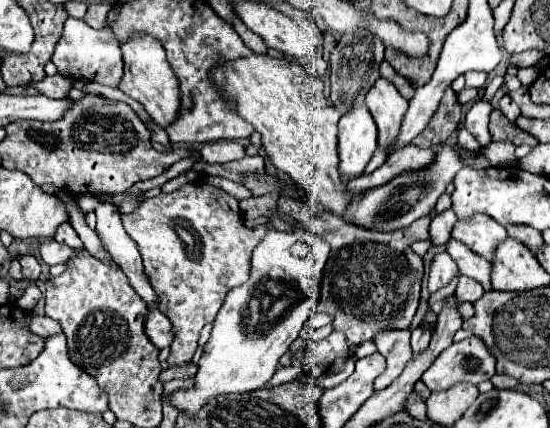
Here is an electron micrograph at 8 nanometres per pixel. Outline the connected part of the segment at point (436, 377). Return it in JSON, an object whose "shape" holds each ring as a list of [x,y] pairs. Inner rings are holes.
{"shape":[[[470,336],[458,344],[452,344],[438,358],[432,366],[422,374],[422,382],[428,386],[430,392],[448,390],[458,382],[480,384],[490,380],[496,374],[496,360],[492,352],[480,352],[480,340]]]}

